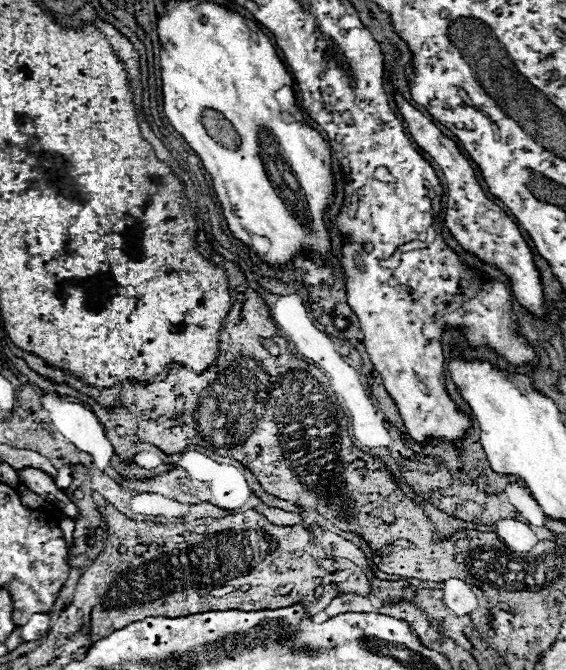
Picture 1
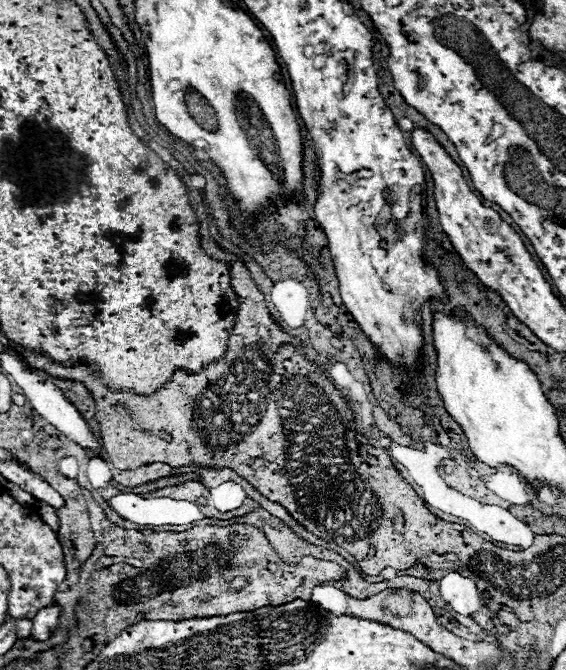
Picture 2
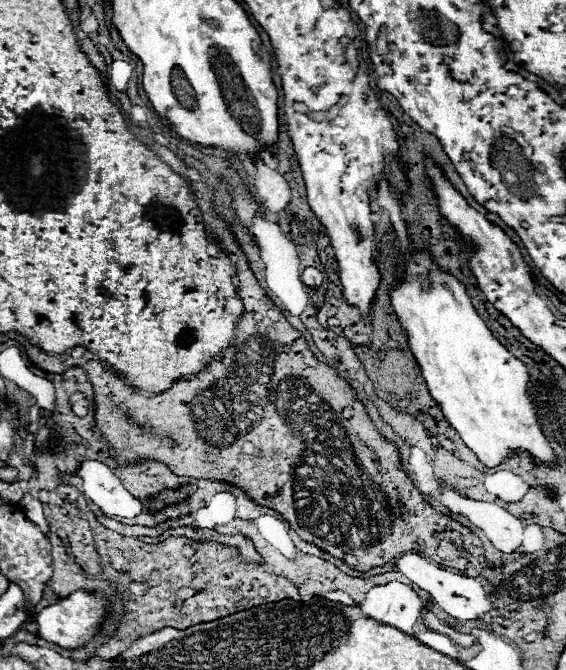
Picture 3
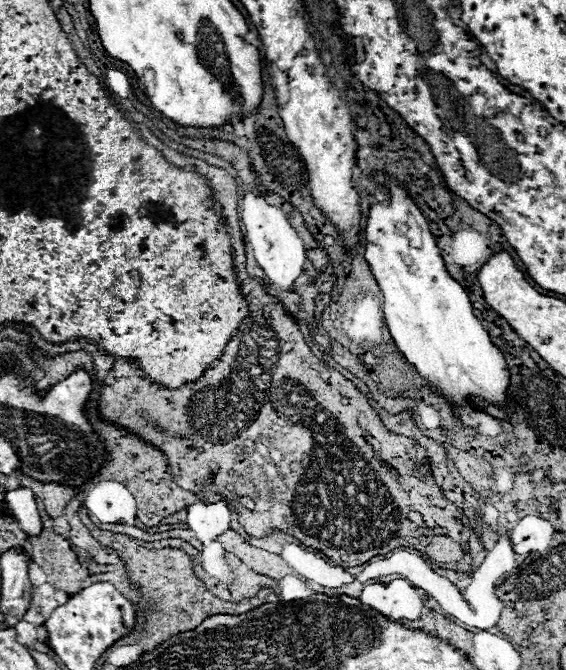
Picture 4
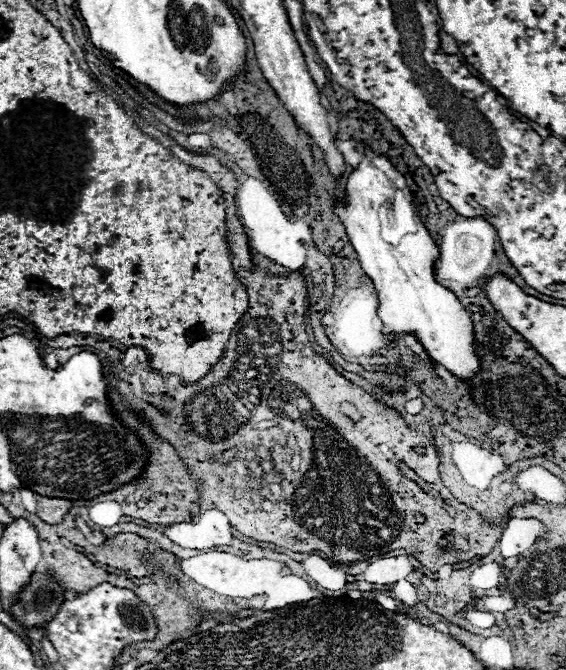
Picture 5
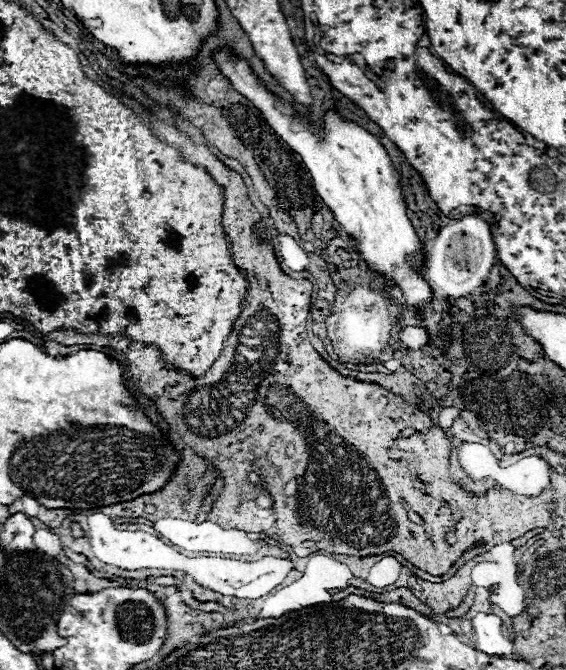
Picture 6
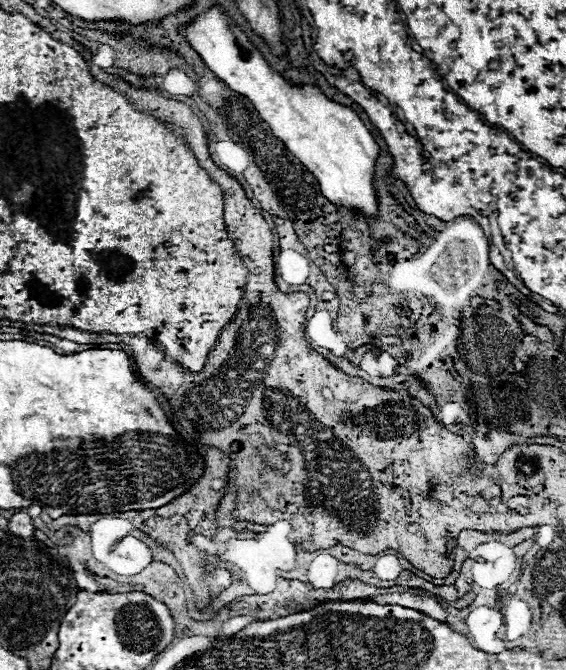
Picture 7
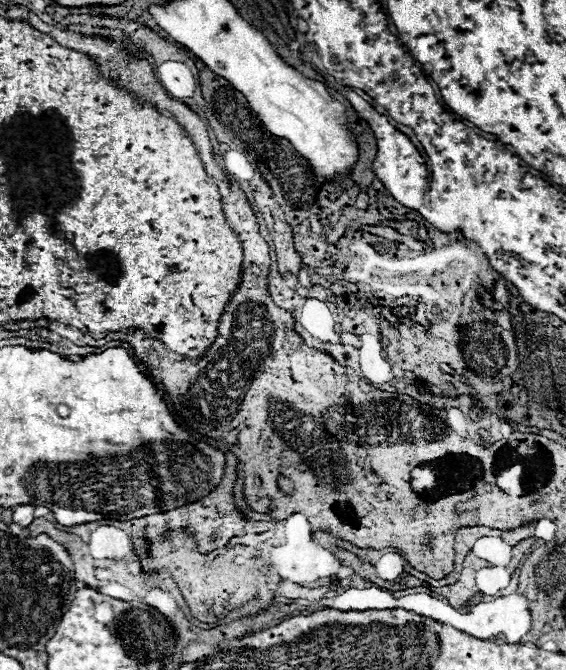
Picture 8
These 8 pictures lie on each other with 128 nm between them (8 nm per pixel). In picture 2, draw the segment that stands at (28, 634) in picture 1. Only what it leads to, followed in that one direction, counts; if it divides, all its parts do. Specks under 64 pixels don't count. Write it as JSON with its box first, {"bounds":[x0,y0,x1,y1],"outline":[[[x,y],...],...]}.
{"bounds":[32,606,62,640],"outline":[[[48,606],[48,608],[42,608],[36,616],[34,616],[34,628],[32,628],[32,638],[34,640],[48,640],[56,626],[58,626],[58,618],[60,618],[60,612],[62,608],[60,606]]]}

